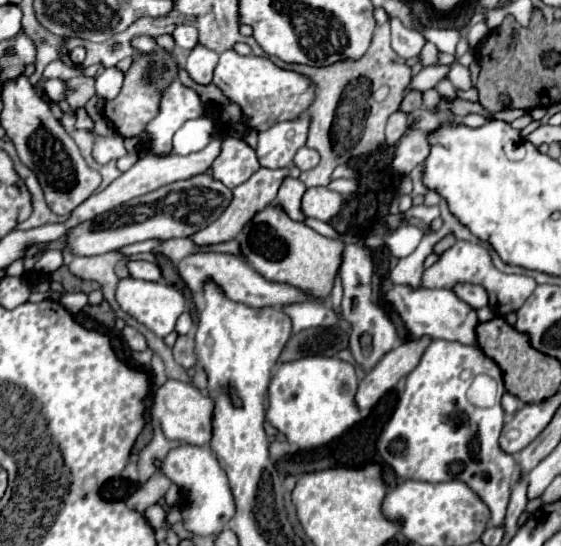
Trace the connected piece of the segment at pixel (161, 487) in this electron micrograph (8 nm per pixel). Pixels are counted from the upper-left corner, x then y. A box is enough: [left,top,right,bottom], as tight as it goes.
[127,472,171,514]

